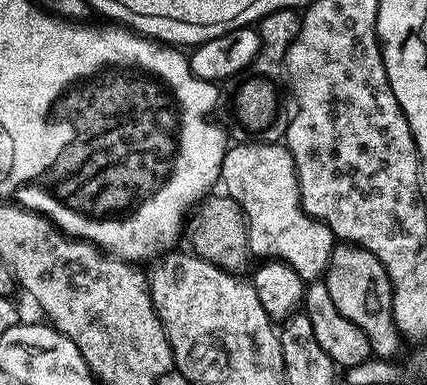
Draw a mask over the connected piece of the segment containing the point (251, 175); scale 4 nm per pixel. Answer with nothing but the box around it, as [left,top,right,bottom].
[220,142,336,282]

